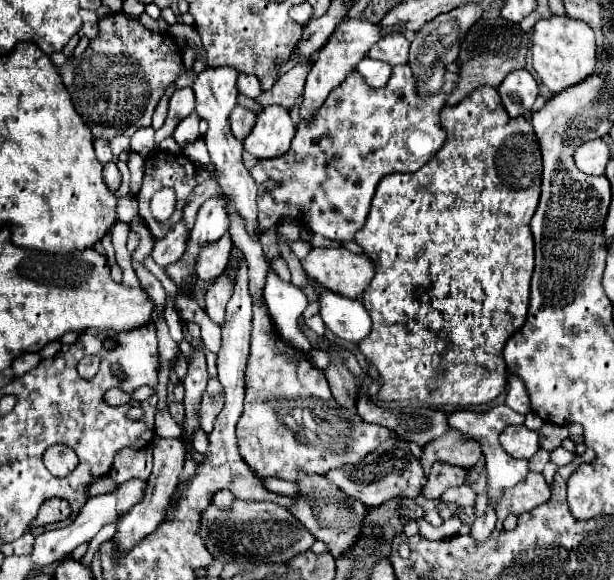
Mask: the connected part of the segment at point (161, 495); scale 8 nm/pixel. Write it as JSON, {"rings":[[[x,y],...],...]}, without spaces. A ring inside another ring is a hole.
{"rings":[[[158,439],[156,445],[154,445],[154,469],[152,469],[152,475],[148,479],[148,487],[146,487],[146,495],[144,499],[134,505],[120,521],[118,521],[118,531],[114,535],[114,541],[116,545],[122,549],[122,551],[128,551],[132,549],[138,539],[146,537],[148,533],[152,533],[160,521],[164,519],[164,513],[166,513],[166,505],[172,497],[172,493],[176,491],[176,485],[178,485],[178,477],[184,469],[184,457],[186,457],[186,447],[184,447],[184,441],[182,439]]]}

